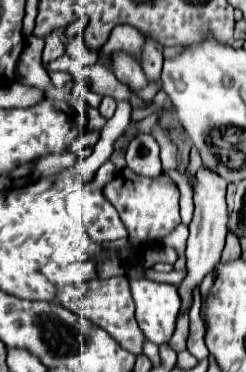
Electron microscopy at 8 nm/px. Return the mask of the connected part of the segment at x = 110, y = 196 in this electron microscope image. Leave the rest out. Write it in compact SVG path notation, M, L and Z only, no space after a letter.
M123 168L103 188L103 196L115 206L115 210L119 212L123 224L127 226L129 238L131 238L129 248L133 248L133 250L137 246L161 240L163 236L167 236L181 222L181 216L179 216L179 190L171 182L171 178L165 176L165 174L161 174L159 178L153 180L153 178L133 174L129 168Z

